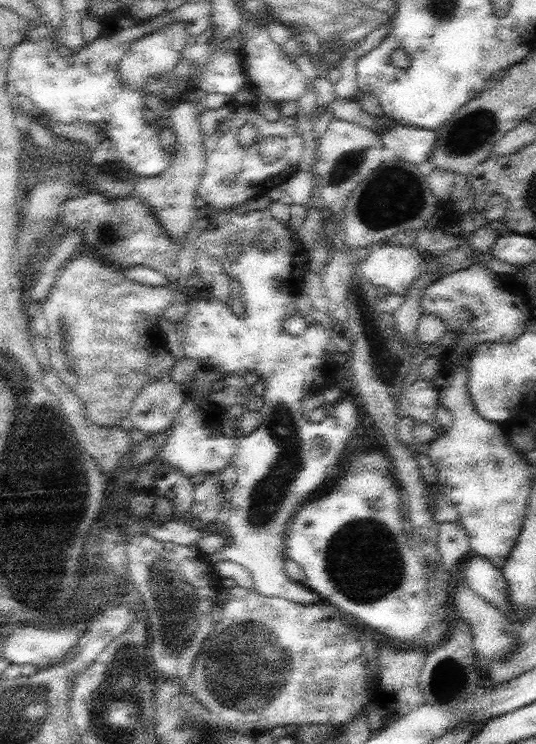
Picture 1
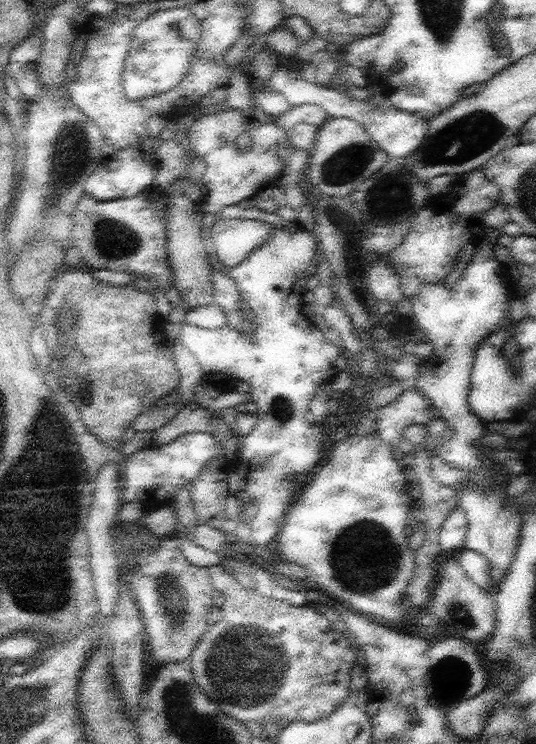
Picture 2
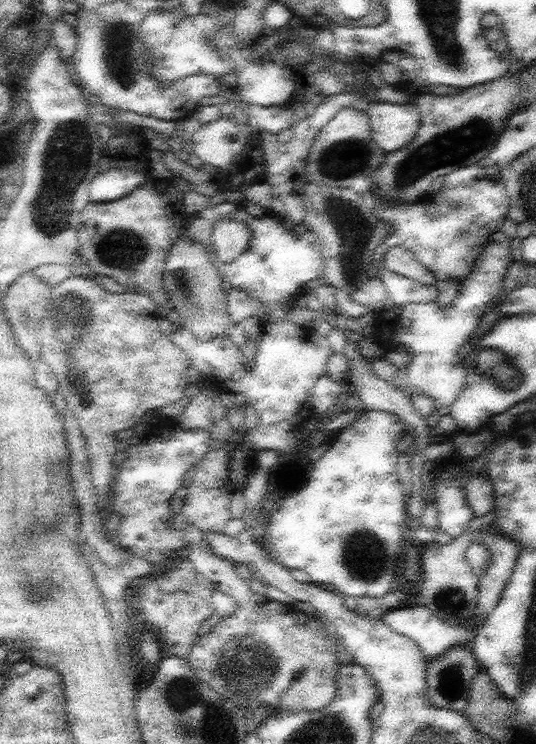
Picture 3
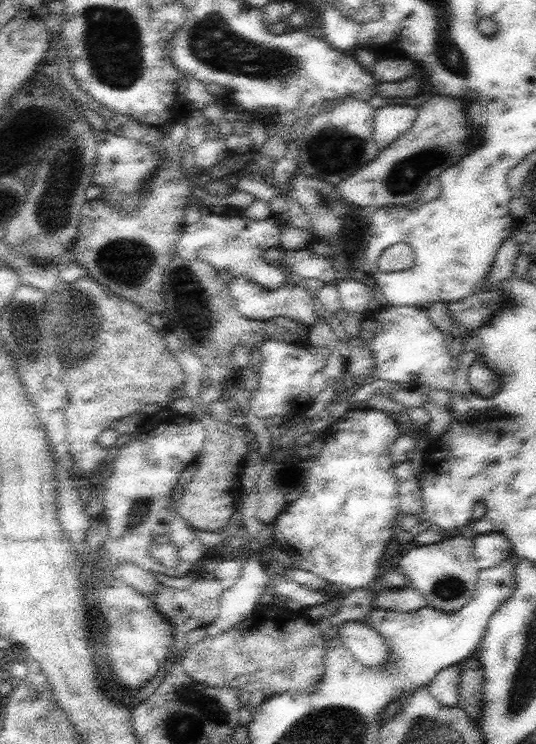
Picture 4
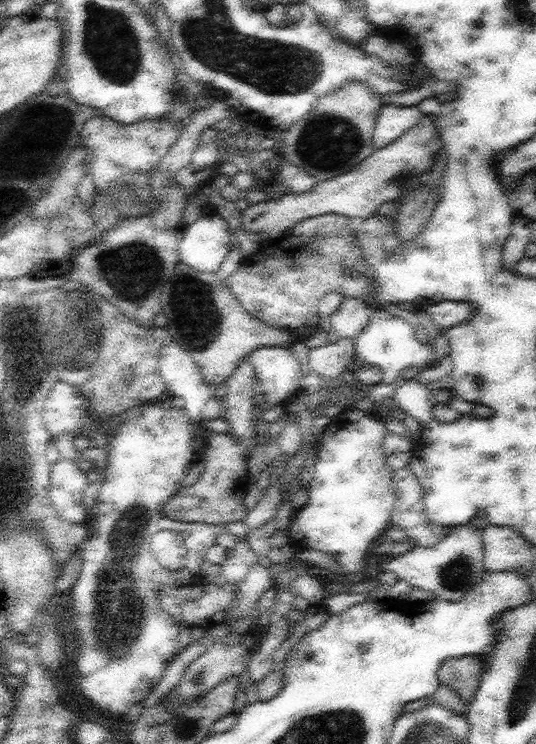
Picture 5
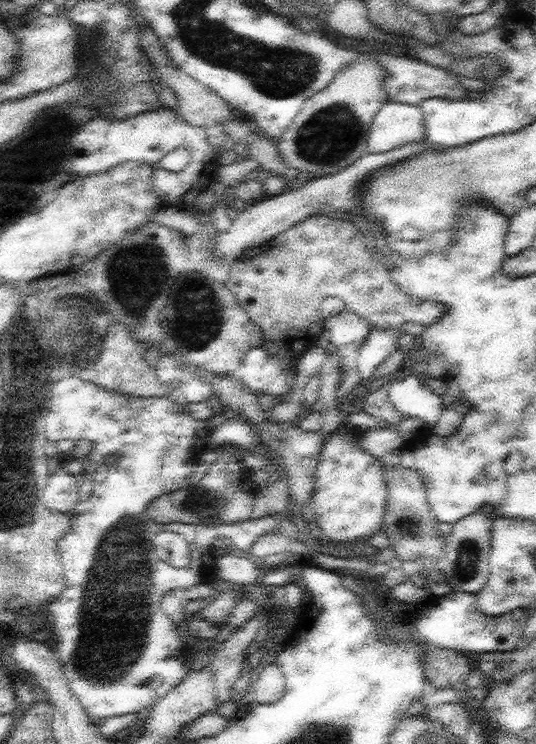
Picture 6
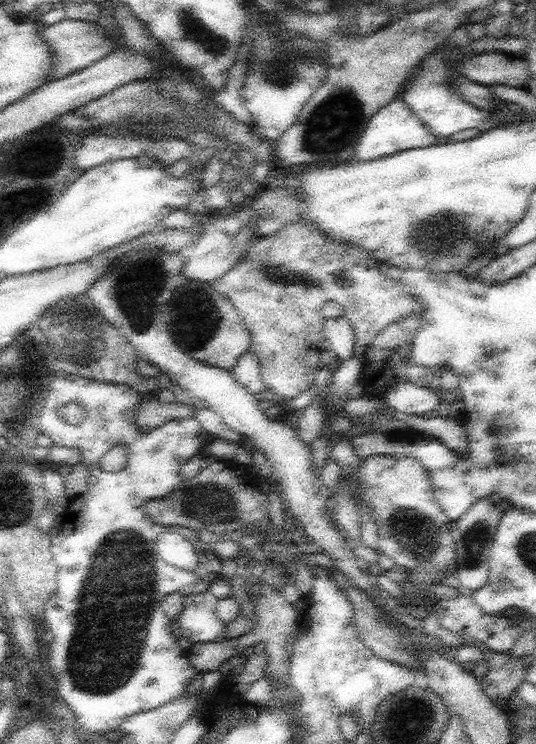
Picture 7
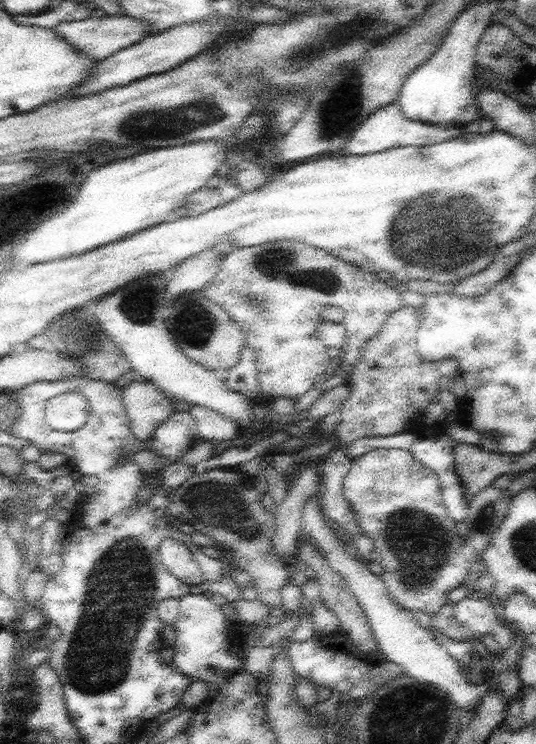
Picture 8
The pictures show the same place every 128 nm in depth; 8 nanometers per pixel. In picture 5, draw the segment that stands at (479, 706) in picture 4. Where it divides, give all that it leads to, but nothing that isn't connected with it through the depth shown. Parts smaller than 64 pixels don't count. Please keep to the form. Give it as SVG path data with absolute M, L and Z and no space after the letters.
M462 656L444 660L437 674L440 684L454 688L459 693L460 699L469 707L479 690L485 669L482 657Z

